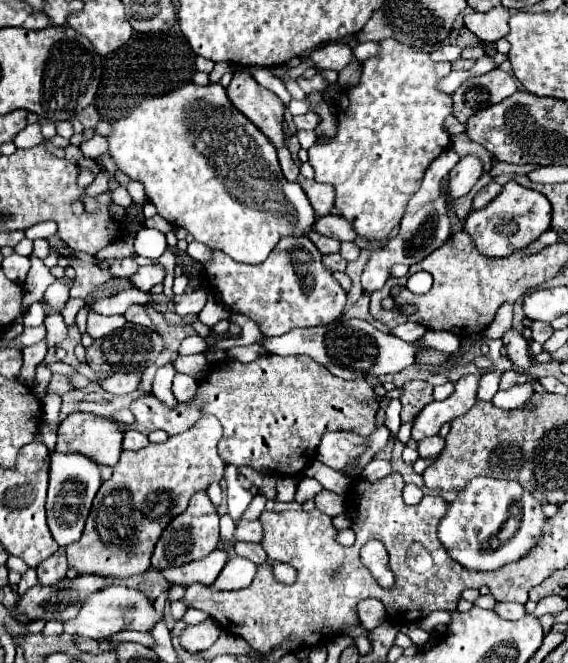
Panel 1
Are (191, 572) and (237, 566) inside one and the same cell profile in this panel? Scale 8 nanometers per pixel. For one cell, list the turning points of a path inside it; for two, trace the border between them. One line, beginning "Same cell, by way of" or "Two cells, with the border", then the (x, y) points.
Two cells, with the border (210, 586), (214, 584), (214, 581), (216, 581), (218, 575), (220, 575), (222, 569), (224, 569), (229, 559)

